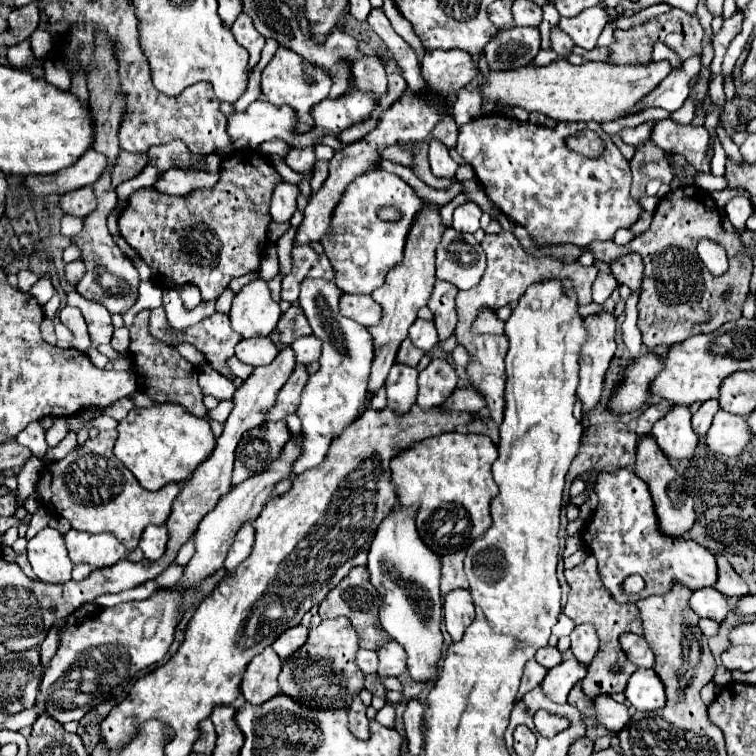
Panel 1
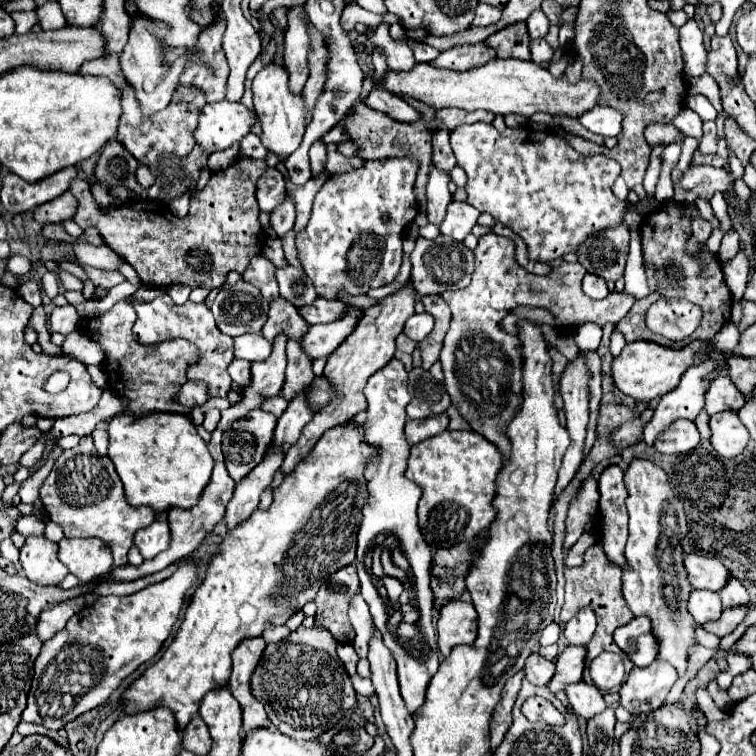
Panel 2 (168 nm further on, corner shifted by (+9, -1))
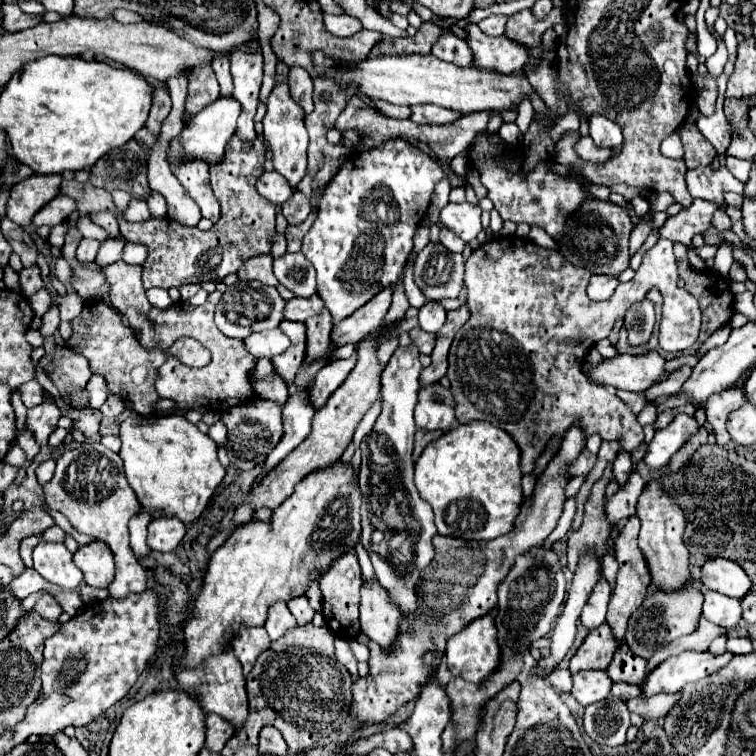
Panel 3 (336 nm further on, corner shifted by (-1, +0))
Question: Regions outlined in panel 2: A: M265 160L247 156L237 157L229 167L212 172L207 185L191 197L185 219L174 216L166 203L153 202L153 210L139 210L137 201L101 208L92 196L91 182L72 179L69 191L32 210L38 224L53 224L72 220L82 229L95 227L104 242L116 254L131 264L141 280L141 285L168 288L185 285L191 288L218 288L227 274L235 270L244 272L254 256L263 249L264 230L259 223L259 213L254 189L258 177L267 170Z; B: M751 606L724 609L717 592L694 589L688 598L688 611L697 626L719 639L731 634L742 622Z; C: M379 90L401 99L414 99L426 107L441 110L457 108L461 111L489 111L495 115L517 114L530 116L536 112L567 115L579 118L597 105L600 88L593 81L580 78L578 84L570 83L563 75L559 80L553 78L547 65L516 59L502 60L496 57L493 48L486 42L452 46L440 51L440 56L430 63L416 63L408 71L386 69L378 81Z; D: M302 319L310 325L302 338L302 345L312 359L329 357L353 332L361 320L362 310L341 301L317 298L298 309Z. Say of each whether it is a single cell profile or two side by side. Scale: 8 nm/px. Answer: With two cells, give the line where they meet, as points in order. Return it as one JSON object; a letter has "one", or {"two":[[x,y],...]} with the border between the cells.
{"A":{"two":[[68,192],[77,202],[72,218]]},"B":{"two":[[724,609],[720,613],[719,619],[706,621],[700,625]]},"C":{"two":[[496,57],[471,69],[463,70],[437,67],[430,63]]},"D":{"two":[[348,305],[341,315],[335,319],[326,323],[315,323],[310,326]]}}

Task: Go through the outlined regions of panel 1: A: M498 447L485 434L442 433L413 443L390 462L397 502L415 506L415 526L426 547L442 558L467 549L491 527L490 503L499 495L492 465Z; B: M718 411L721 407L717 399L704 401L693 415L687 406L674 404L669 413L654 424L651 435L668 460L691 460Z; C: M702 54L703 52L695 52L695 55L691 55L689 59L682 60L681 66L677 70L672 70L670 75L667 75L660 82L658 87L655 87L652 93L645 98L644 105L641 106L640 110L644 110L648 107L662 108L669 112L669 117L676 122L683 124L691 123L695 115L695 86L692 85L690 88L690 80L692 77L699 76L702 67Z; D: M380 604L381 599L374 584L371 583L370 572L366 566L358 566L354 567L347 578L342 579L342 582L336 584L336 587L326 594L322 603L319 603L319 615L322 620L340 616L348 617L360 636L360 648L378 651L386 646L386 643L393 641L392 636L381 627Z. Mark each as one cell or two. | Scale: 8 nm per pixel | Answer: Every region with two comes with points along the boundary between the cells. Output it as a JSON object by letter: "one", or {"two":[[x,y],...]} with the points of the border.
{"A":"one","B":{"two":[[692,415],[690,418],[691,427],[700,440]]},"C":{"two":[[691,88],[683,103],[669,114]]},"D":"one"}

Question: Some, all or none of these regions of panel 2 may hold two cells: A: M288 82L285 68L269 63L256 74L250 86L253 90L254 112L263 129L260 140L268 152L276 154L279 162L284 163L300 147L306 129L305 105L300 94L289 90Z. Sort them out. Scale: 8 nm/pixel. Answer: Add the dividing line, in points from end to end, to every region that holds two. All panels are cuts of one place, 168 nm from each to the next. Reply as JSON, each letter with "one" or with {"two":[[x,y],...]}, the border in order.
{"A":"one"}

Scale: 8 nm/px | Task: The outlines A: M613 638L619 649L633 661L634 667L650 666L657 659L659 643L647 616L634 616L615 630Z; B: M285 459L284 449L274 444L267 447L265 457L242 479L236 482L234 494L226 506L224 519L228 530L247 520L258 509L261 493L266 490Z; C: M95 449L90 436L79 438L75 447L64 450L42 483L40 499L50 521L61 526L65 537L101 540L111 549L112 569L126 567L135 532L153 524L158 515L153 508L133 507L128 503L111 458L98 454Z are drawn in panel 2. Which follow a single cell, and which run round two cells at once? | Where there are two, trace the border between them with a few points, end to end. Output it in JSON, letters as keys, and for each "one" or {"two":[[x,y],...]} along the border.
{"A":"one","B":"one","C":"one"}

